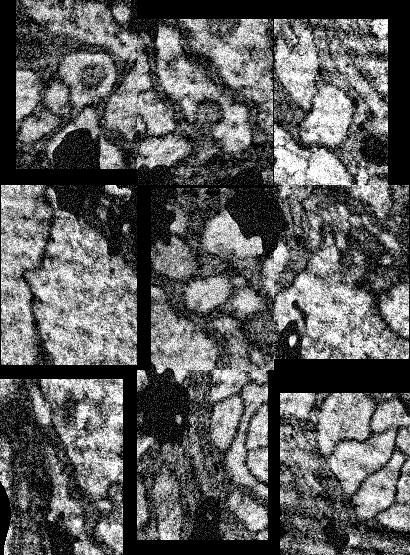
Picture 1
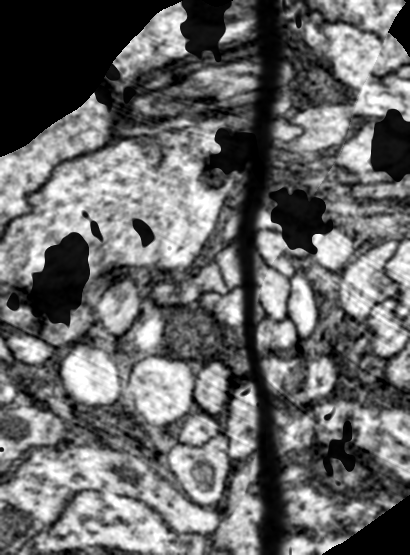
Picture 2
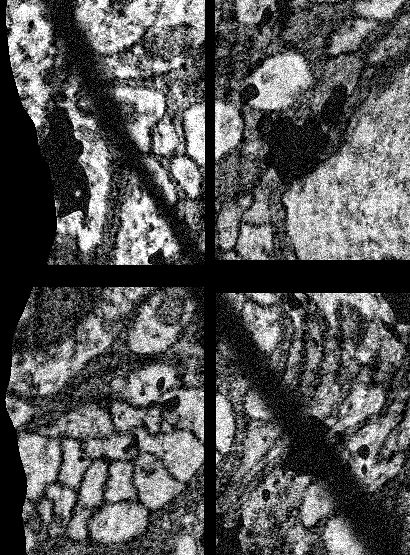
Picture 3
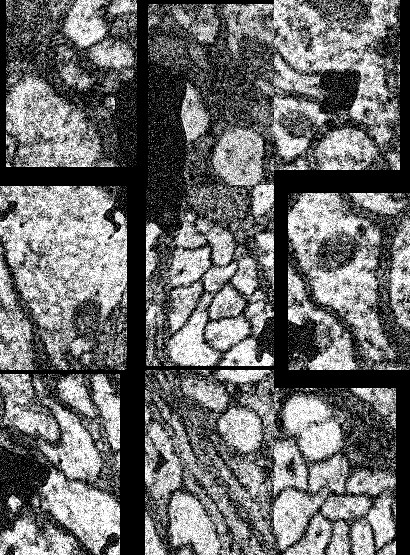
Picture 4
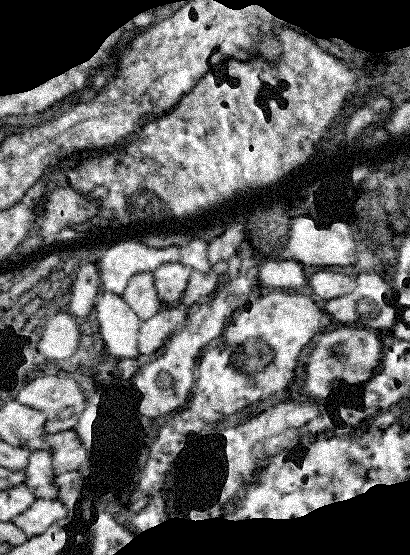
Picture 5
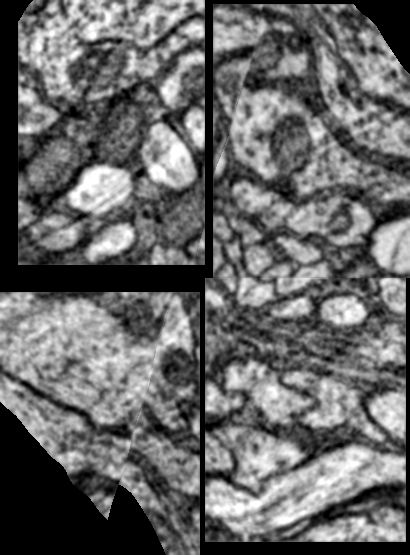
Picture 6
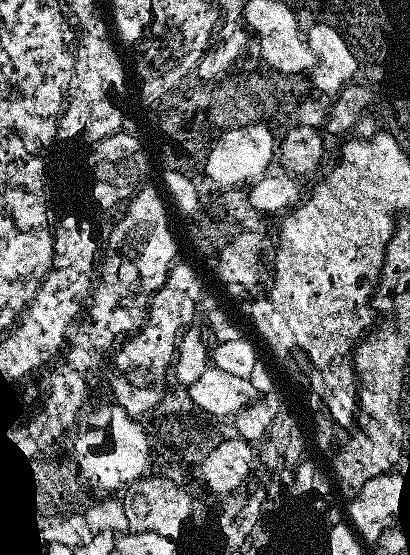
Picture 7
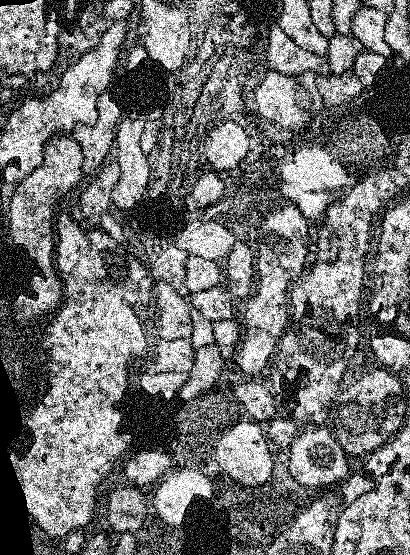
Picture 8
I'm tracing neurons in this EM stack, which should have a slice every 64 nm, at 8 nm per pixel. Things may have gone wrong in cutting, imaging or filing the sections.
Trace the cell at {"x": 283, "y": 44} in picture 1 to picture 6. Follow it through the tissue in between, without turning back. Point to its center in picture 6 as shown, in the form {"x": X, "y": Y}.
{"x": 340, "y": 403}

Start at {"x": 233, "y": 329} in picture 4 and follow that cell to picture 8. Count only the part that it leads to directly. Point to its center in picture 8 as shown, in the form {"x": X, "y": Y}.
{"x": 202, "y": 274}

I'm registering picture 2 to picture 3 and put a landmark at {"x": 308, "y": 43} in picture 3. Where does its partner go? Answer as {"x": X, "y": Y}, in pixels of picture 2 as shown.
{"x": 47, "y": 367}

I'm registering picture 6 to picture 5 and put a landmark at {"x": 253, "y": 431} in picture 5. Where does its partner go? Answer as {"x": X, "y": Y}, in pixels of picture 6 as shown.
{"x": 349, "y": 112}

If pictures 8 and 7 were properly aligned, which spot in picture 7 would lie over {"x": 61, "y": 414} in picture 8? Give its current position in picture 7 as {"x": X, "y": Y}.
{"x": 351, "y": 257}

